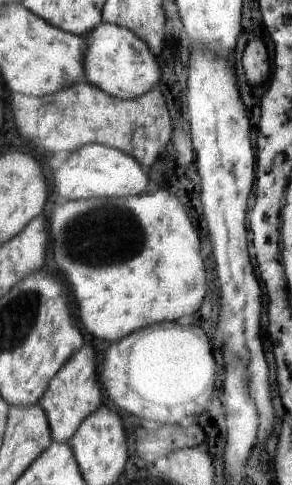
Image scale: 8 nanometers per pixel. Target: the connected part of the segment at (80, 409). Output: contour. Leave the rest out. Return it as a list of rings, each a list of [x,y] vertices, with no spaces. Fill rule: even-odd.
[[[87,343],[67,363],[61,366],[57,375],[49,382],[38,404],[45,412],[51,437],[57,443],[70,440],[84,419],[95,413],[101,406],[101,383],[98,379],[98,363],[101,353],[93,353],[93,347]]]

